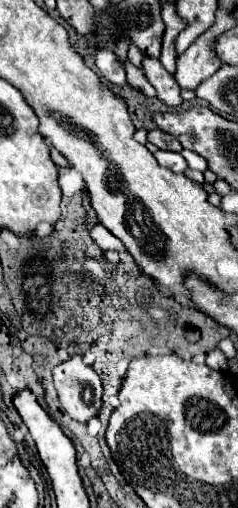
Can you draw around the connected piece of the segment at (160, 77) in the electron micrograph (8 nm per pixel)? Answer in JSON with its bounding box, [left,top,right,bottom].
[141,54,181,106]

